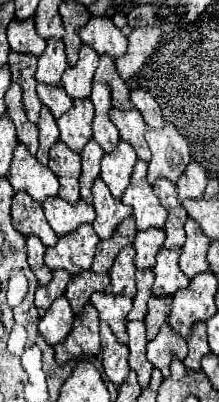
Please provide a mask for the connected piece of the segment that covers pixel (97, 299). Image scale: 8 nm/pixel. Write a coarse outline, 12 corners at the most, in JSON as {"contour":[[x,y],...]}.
{"contour":[[93,293],[89,301],[119,343],[127,343],[125,323],[131,297]]}

